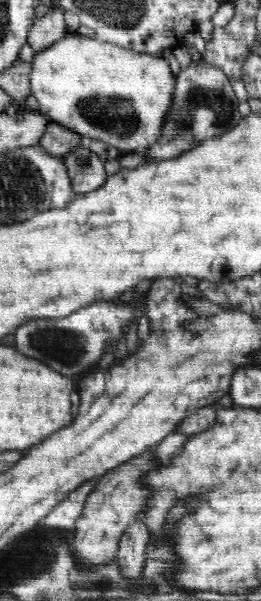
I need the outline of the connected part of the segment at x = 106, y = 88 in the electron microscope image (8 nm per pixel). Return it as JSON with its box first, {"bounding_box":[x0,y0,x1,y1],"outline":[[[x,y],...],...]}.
{"bounding_box":[30,33,178,155],"outline":[[[78,33],[66,34],[63,39],[36,54],[31,61],[30,90],[38,101],[38,113],[76,132],[86,141],[98,139],[114,146],[124,155],[154,147],[162,138],[160,135],[166,119],[174,107],[178,82],[163,57],[128,50]]]}

